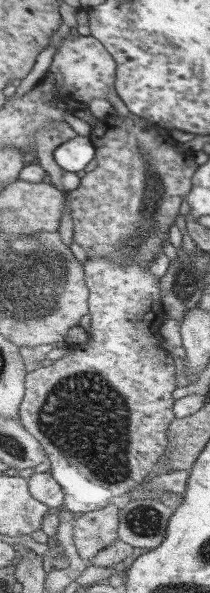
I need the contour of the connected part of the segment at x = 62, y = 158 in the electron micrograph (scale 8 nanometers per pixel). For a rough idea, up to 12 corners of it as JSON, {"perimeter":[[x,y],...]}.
{"perimeter":[[80,135],[54,151],[65,171],[84,171],[97,148],[90,136]]}

